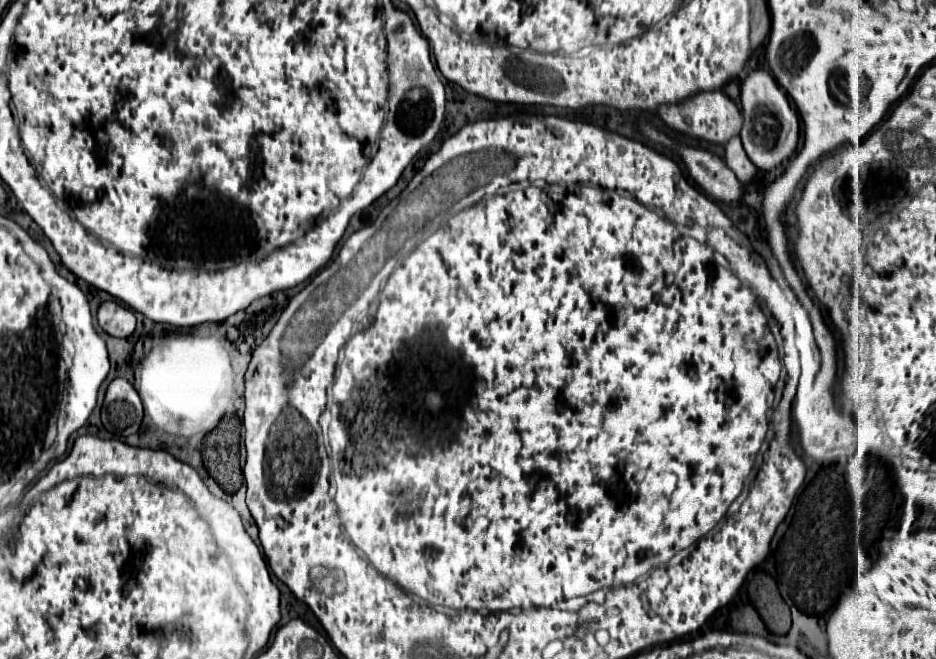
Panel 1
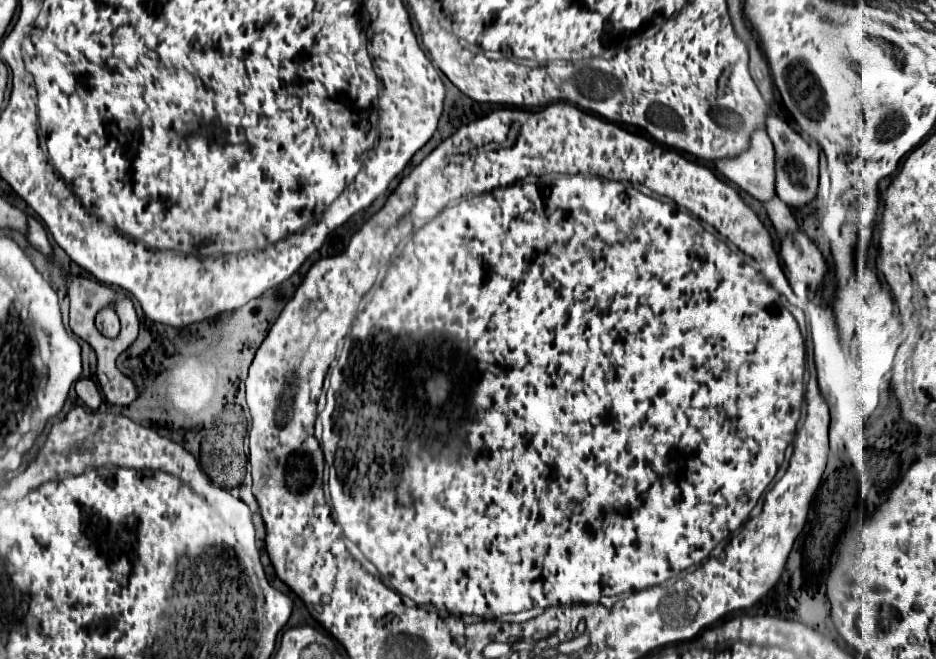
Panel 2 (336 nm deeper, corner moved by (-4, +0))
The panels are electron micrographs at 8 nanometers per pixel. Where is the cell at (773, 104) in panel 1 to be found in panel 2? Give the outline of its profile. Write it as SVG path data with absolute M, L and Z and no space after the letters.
M770 115L766 121L766 131L776 149L776 193L790 207L808 205L818 191L818 145L808 143L802 135L798 135L782 117Z

